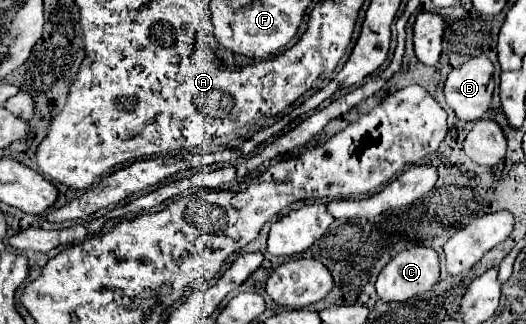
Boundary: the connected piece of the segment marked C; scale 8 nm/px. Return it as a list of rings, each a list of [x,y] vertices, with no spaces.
[[[414,246],[414,248],[408,248],[400,254],[396,254],[384,268],[382,272],[378,274],[378,280],[376,280],[376,292],[378,292],[378,298],[382,302],[406,302],[418,294],[424,294],[428,292],[434,284],[440,282],[440,260],[438,260],[438,254],[430,248],[424,248],[424,246]]]

